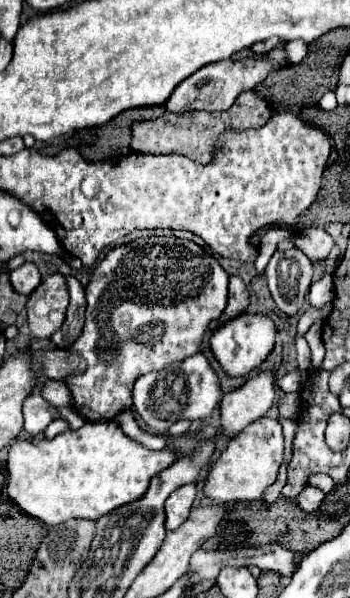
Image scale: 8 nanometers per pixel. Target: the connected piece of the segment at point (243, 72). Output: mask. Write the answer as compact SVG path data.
M280 43L276 49L270 51L268 57L264 59L242 59L242 61L218 61L214 65L206 65L206 69L198 69L198 73L190 75L182 85L174 89L170 95L170 101L166 101L166 111L170 113L186 113L186 111L222 111L228 109L234 99L238 97L240 91L244 89L254 89L270 71L288 65L286 55L284 55L284 43Z

